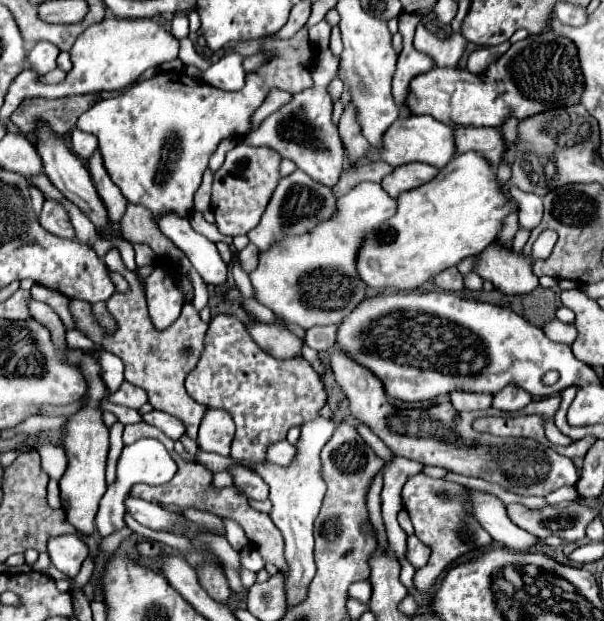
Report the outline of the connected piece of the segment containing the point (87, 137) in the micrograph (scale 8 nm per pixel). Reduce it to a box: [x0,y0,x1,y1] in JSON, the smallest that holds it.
[72,129,98,159]

